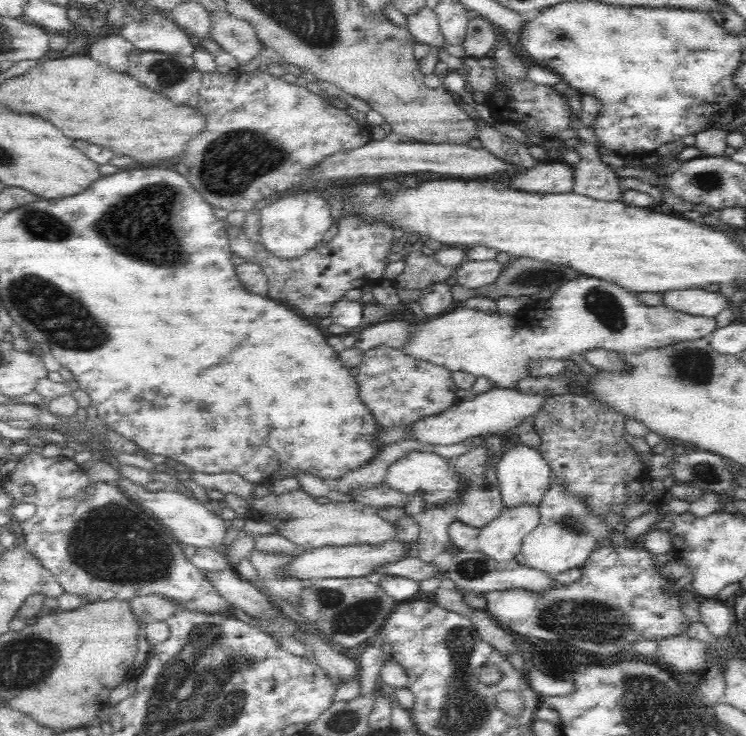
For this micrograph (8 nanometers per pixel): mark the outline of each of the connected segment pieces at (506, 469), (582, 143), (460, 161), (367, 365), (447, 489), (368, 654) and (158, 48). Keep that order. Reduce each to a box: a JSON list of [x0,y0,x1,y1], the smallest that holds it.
[[495,443,552,508],[571,136,623,201],[311,137,510,180],[357,347,459,431],[382,451,463,507],[360,643,391,694],[120,9,195,57]]

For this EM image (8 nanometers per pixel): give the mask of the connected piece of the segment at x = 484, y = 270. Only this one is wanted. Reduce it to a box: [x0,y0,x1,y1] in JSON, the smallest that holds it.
[454,259,504,290]

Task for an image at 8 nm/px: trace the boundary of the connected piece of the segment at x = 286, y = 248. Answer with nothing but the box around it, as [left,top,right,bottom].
[259,192,332,260]

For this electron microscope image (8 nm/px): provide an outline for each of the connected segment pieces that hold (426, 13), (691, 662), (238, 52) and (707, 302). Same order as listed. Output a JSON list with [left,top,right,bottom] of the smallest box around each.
[[406,5,444,47],[653,635,708,673],[211,12,263,65],[662,288,728,318]]

